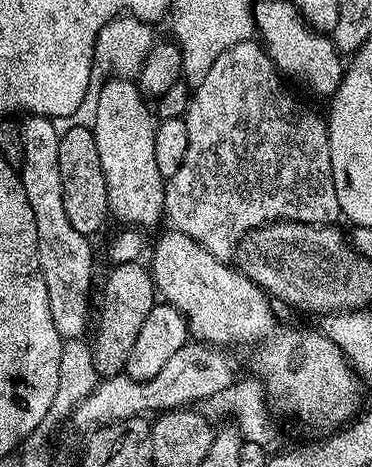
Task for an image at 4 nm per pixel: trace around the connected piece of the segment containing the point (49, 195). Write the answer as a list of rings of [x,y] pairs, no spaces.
[[[29,115],[20,123],[20,132],[22,133],[22,165],[18,168],[18,174],[22,181],[22,189],[26,189],[26,198],[30,200],[30,209],[34,209],[34,225],[38,225],[38,261],[40,262],[39,274],[46,281],[46,293],[50,301],[50,317],[54,317],[54,329],[58,329],[61,339],[68,340],[72,338],[81,338],[85,334],[83,332],[90,327],[90,319],[88,323],[88,294],[92,291],[92,247],[89,236],[78,233],[78,229],[74,229],[74,225],[70,225],[70,221],[66,218],[66,205],[62,205],[62,177],[58,173],[58,141],[61,132],[54,129],[52,120],[44,115]]]

